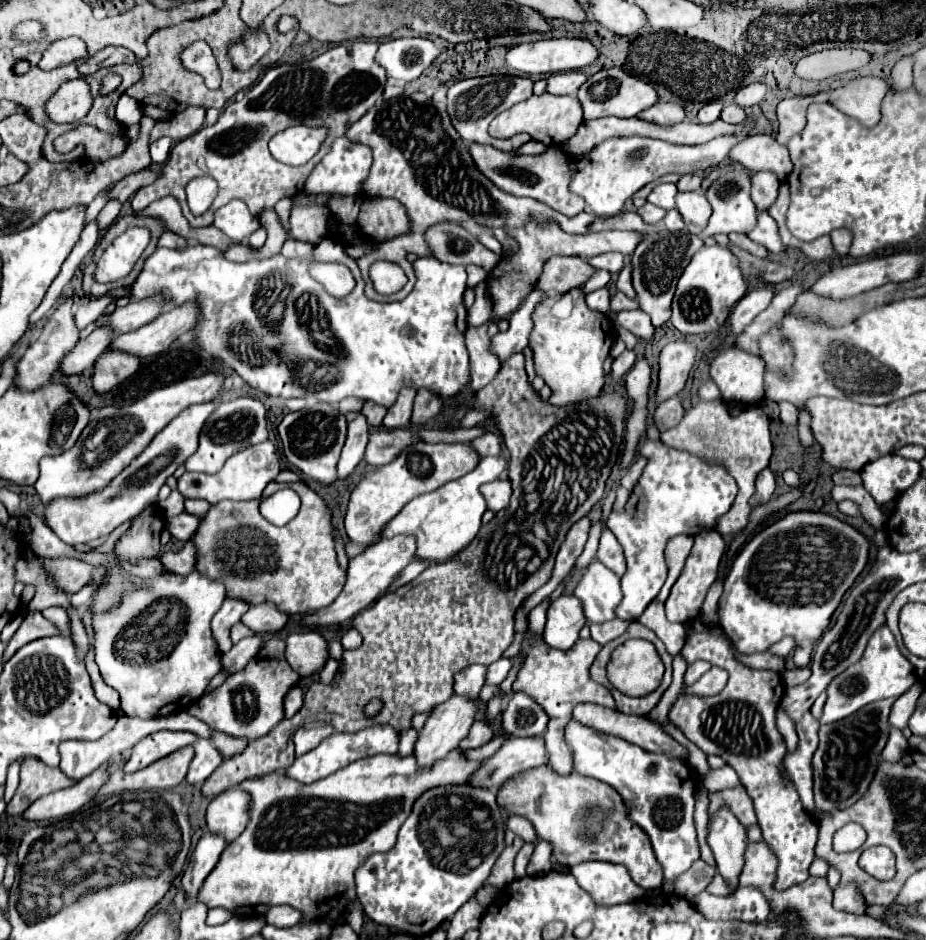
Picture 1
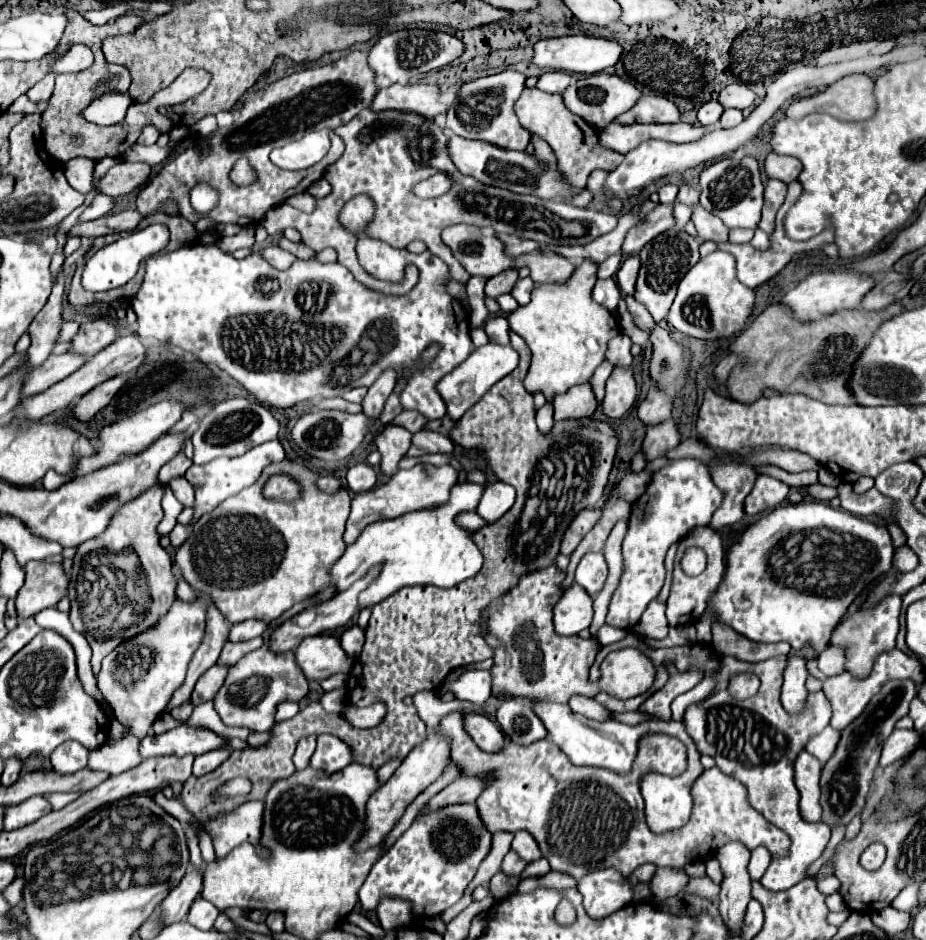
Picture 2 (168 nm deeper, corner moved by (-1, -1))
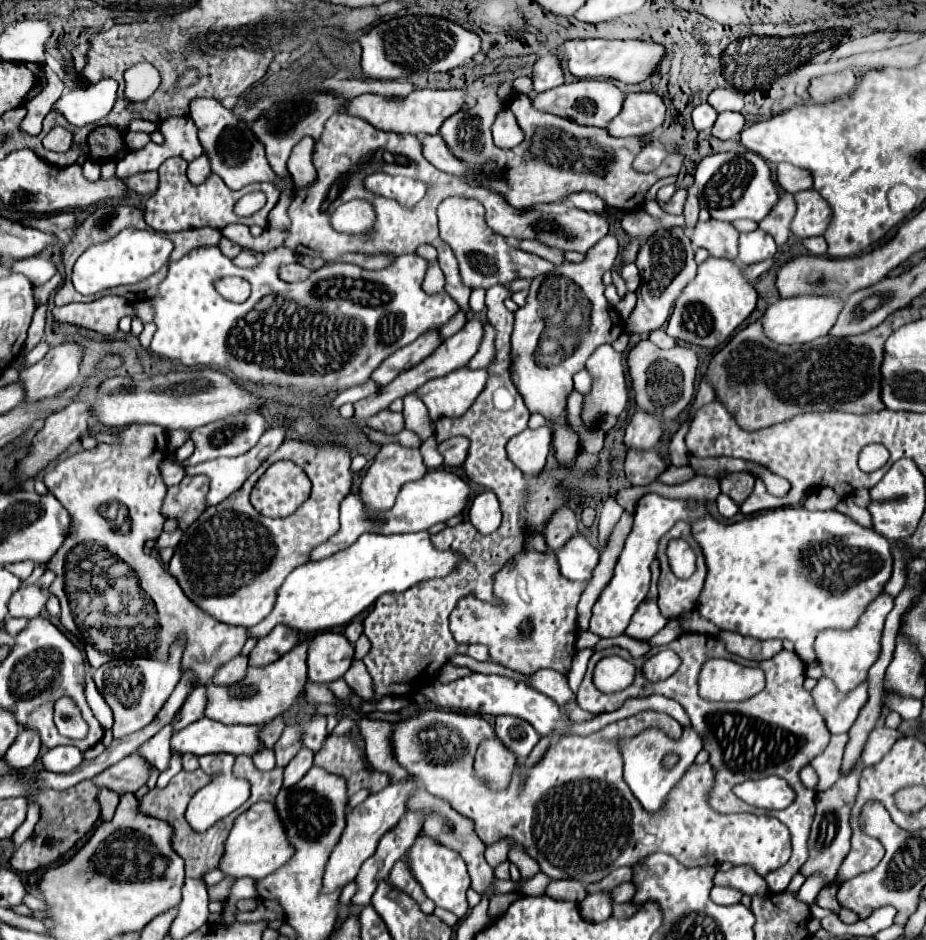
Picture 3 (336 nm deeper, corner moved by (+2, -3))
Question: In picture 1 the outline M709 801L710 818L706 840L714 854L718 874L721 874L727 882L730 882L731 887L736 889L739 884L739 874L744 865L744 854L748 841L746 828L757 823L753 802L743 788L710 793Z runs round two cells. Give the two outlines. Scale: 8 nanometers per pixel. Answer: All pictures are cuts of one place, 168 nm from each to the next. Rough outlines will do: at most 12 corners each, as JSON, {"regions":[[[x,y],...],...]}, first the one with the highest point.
{"regions":[[[743,789],[709,795],[709,814],[722,805],[743,826],[757,823],[753,802]],[[728,805],[710,815],[707,843],[736,889],[747,829]]]}

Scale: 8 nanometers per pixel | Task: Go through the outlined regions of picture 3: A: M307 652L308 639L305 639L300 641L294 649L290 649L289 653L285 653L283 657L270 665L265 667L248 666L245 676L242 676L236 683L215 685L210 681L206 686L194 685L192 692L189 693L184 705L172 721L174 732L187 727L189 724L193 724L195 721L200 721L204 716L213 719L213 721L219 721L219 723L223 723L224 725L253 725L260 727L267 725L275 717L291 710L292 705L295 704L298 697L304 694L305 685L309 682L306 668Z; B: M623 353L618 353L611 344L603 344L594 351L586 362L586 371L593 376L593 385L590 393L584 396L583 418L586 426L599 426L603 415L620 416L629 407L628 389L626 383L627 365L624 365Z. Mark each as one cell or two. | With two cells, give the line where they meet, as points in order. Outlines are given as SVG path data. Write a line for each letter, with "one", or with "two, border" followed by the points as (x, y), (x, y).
A: two, border (206, 686), (207, 699), (204, 715)
B: one

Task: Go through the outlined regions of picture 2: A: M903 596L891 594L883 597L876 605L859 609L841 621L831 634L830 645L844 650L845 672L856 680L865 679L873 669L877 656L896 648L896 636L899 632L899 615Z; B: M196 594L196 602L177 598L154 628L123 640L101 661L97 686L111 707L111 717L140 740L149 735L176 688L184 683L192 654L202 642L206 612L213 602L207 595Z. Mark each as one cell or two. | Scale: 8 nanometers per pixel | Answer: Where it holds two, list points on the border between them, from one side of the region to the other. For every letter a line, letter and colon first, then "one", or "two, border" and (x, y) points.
A: one
B: one

